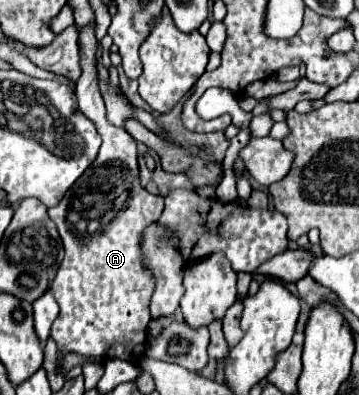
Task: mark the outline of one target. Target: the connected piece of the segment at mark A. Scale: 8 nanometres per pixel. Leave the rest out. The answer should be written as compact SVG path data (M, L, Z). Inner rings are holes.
M95 21L87 23L79 35L79 57L81 57L81 77L75 87L75 95L79 99L79 109L95 123L103 143L95 163L73 183L73 187L65 193L59 205L49 209L49 217L59 229L63 239L65 257L59 265L57 277L51 283L51 293L59 303L59 315L51 327L51 337L57 341L63 353L75 351L83 357L95 357L97 361L105 359L127 359L137 361L141 359L147 342L147 325L151 321L149 315L149 299L153 293L153 279L149 269L145 267L139 251L139 237L141 231L157 221L163 211L163 197L151 195L139 185L139 171L137 171L137 145L135 139L123 129L113 127L105 119L105 101L99 91L99 73L97 73L97 37L95 37Z

